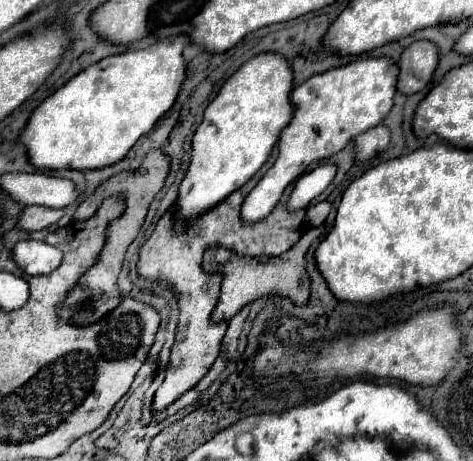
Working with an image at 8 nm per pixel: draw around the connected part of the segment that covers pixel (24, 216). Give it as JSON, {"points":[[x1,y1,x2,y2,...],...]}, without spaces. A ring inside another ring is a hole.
{"points":[[25,207,17,217,17,229,31,233,37,229,45,229,49,225,55,225,65,215,65,209,49,209,49,207]]}

